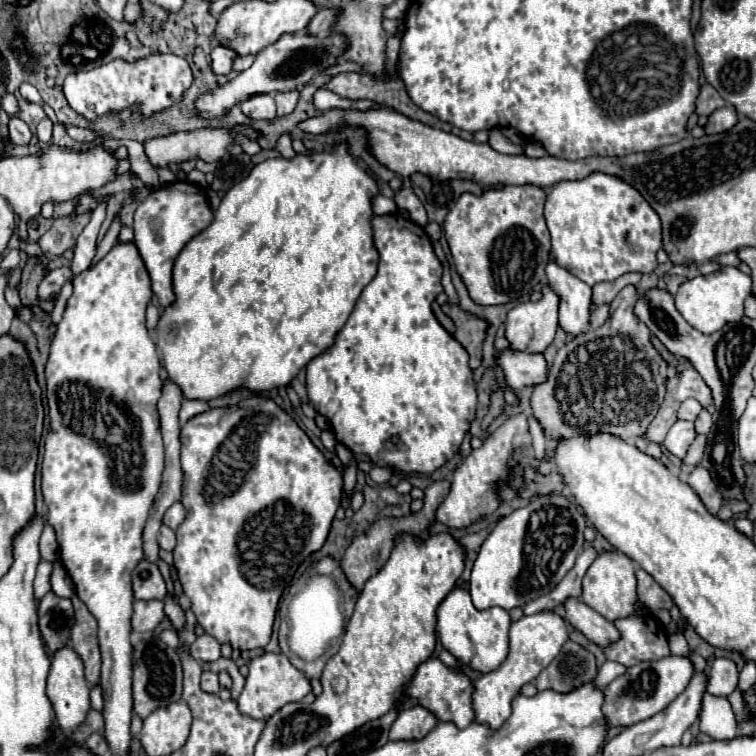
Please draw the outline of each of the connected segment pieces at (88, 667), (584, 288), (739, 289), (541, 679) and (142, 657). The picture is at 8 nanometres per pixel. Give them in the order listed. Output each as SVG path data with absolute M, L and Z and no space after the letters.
M70 598L76 612L76 626L72 630L72 648L84 662L84 676L90 686L100 682L100 650L96 638L96 618L90 614L86 604L78 598Z
M554 256L548 260L546 280L560 298L560 326L570 334L586 332L590 320L592 288L586 282L574 278L574 274L568 270L562 270L562 266L554 262Z
M724 266L708 276L696 276L680 286L676 294L676 308L684 320L704 334L712 334L730 322L738 322L744 316L744 300L752 290L750 276L742 274L738 268Z
M568 640L560 654L550 662L546 670L540 672L536 678L536 688L542 690L556 690L556 692L570 692L578 686L590 684L596 676L596 658L592 652L584 650L580 644Z
M158 636L142 640L134 646L134 712L144 720L160 706L168 706L180 700L182 694L182 668L174 648L166 646Z

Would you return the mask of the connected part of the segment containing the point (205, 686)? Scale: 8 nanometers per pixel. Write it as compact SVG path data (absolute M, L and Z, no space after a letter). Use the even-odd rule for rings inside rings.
M204 672L202 674L202 690L204 692L212 692L212 694L218 694L220 692L218 674L216 672Z

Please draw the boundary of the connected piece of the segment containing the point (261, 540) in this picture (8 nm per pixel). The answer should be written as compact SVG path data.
M252 396L240 402L236 408L212 408L210 412L198 414L190 418L182 426L180 434L182 442L182 472L184 472L184 482L182 482L182 504L186 508L186 520L182 526L176 530L178 544L174 548L174 566L178 570L178 580L184 586L184 594L192 602L192 612L196 614L198 624L204 628L206 634L214 636L220 644L230 642L234 650L254 650L254 648L264 648L270 642L272 634L272 624L274 616L278 610L278 602L282 598L284 588L288 588L294 572L298 566L314 552L318 552L330 532L330 524L334 520L334 514L340 506L340 496L342 496L342 472L334 470L324 454L310 442L310 438L298 428L298 424L280 408L276 406L270 398L262 396Z

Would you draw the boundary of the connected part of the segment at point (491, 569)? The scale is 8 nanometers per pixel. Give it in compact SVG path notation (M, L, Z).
M544 496L530 502L526 508L514 510L512 514L504 516L494 530L488 534L484 544L480 546L478 558L474 560L472 574L470 574L470 596L476 610L488 610L500 606L504 610L524 608L528 602L552 592L558 582L566 576L566 572L574 566L576 556L584 548L584 528L586 520L584 514L572 504L568 504L562 496Z

